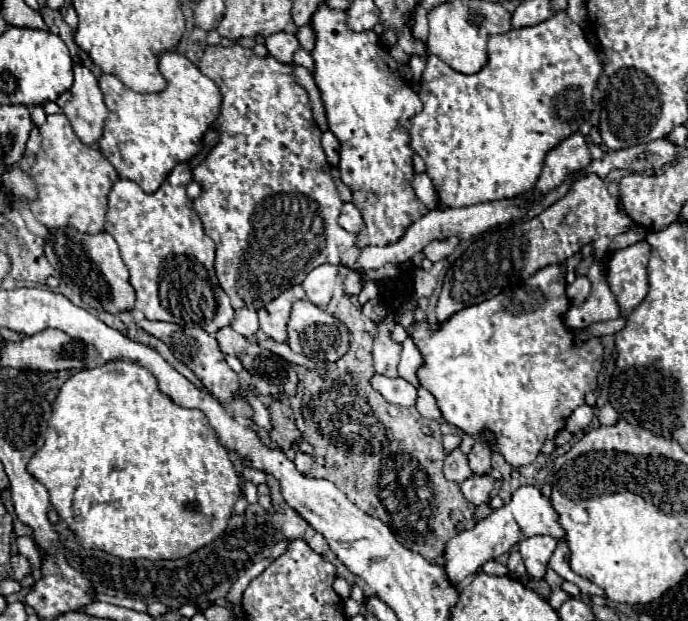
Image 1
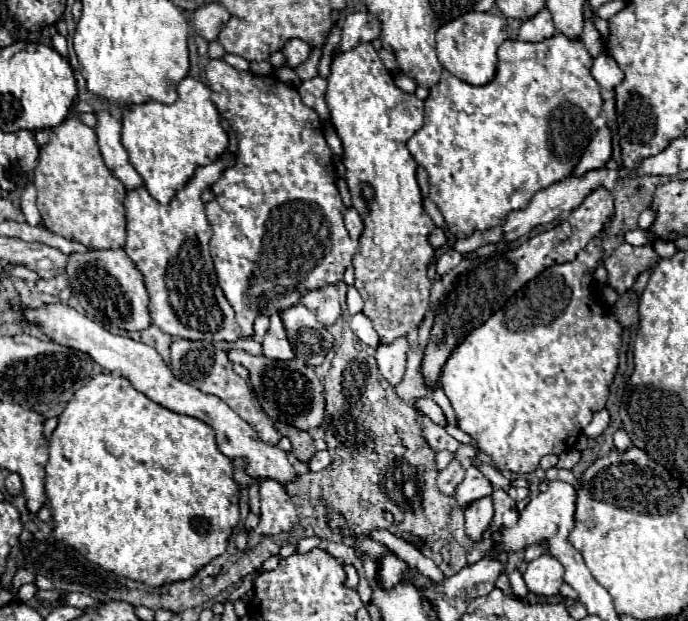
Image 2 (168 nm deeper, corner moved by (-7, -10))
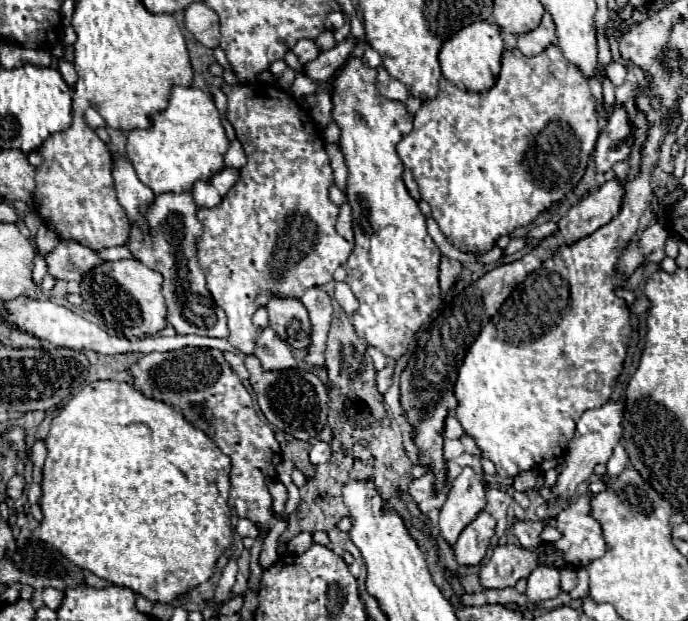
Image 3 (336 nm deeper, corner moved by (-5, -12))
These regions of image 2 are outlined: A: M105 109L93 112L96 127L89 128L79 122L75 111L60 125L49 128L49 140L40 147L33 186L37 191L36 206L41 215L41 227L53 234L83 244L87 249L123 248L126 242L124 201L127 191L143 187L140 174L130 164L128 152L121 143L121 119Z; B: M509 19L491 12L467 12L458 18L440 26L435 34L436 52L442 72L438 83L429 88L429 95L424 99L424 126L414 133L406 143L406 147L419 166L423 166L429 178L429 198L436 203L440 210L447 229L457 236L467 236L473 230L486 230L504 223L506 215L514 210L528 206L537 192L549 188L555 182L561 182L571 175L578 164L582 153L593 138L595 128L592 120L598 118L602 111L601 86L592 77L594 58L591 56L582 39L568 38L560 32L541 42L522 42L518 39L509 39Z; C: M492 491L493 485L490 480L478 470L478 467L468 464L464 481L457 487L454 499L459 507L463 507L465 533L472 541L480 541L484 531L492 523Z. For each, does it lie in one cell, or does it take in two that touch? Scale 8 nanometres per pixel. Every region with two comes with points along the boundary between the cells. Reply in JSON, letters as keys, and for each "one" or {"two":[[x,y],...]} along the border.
{"A":{"two":[[93,128],[101,158],[105,165],[121,181],[126,191]]},"B":{"two":[[508,39],[496,49],[495,73],[486,83],[468,84],[447,69],[443,69]]},"C":{"two":[[490,496],[478,497],[463,507]]}}

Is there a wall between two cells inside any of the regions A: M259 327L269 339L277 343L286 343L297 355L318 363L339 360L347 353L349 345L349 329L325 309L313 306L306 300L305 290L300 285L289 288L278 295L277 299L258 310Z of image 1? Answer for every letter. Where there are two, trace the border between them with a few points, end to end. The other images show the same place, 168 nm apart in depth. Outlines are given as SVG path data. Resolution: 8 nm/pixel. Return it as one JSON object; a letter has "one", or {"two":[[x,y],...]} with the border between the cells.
{"A":{"two":[[305,299],[297,299],[289,308],[285,328],[286,342]]}}

